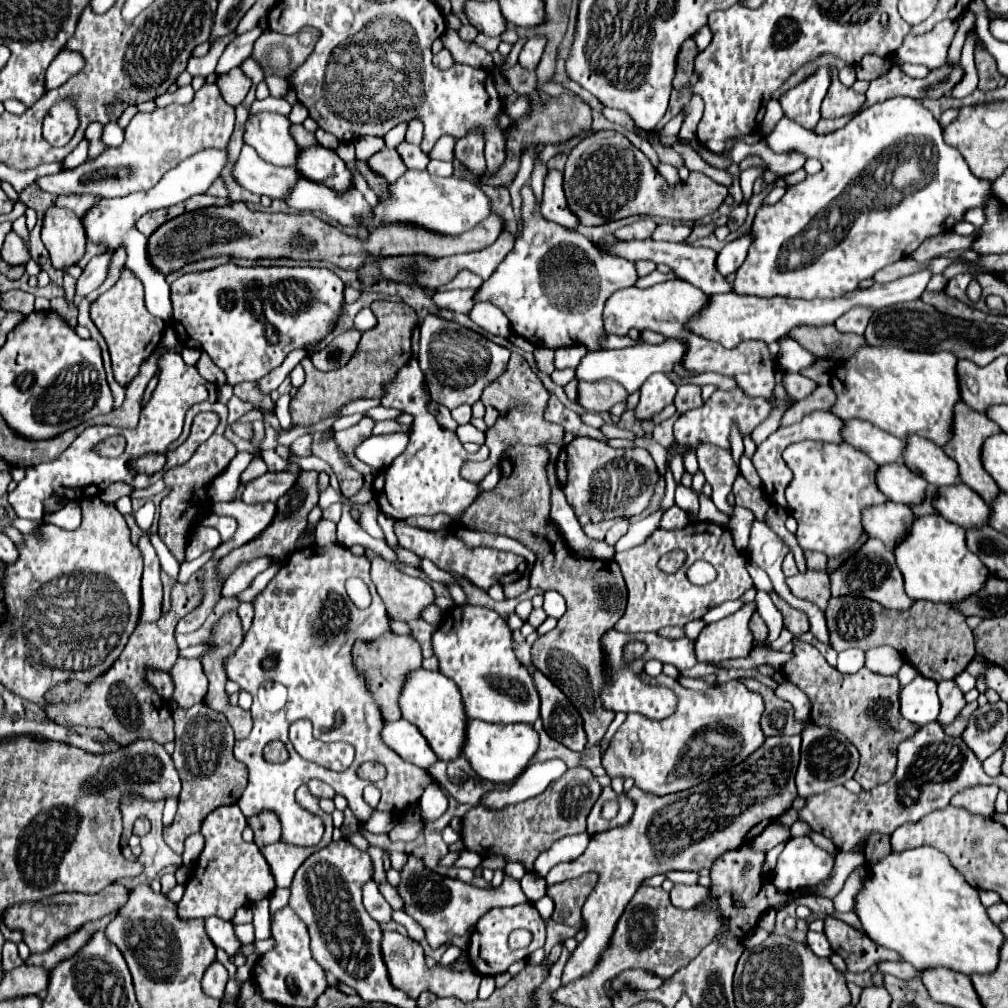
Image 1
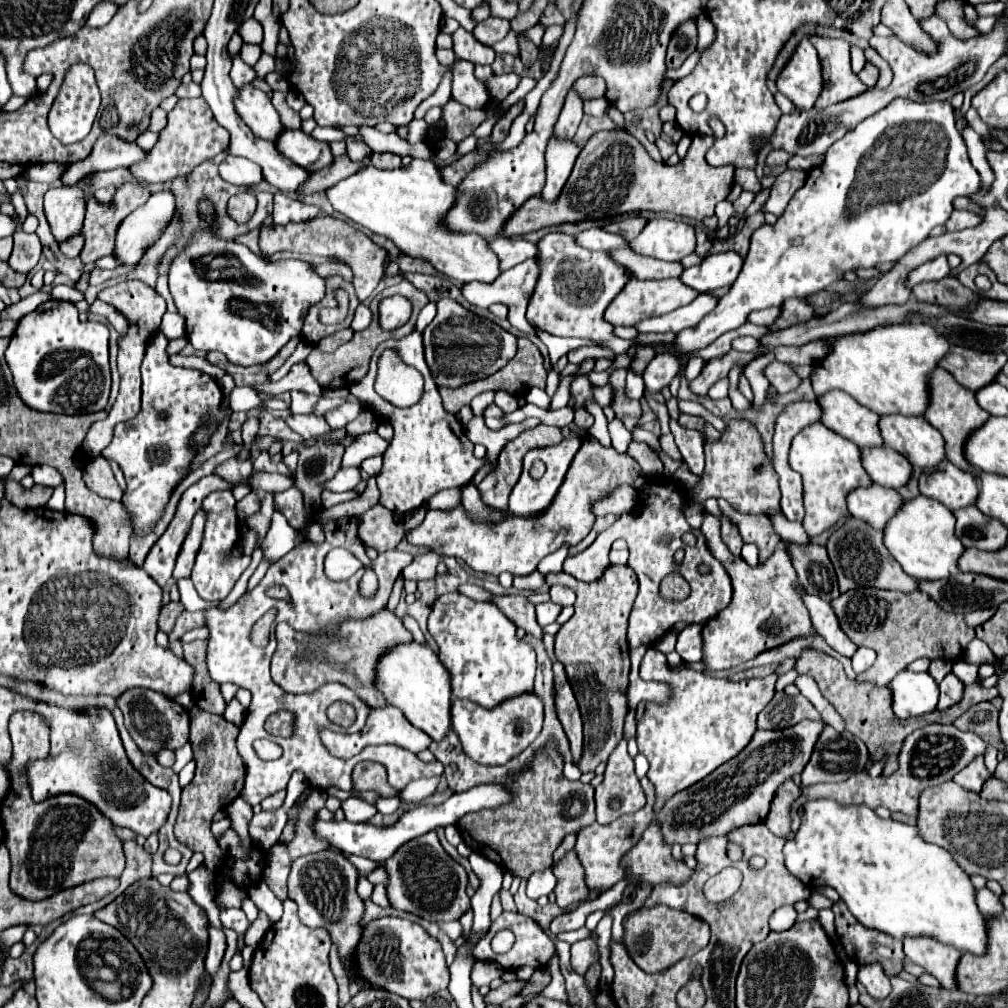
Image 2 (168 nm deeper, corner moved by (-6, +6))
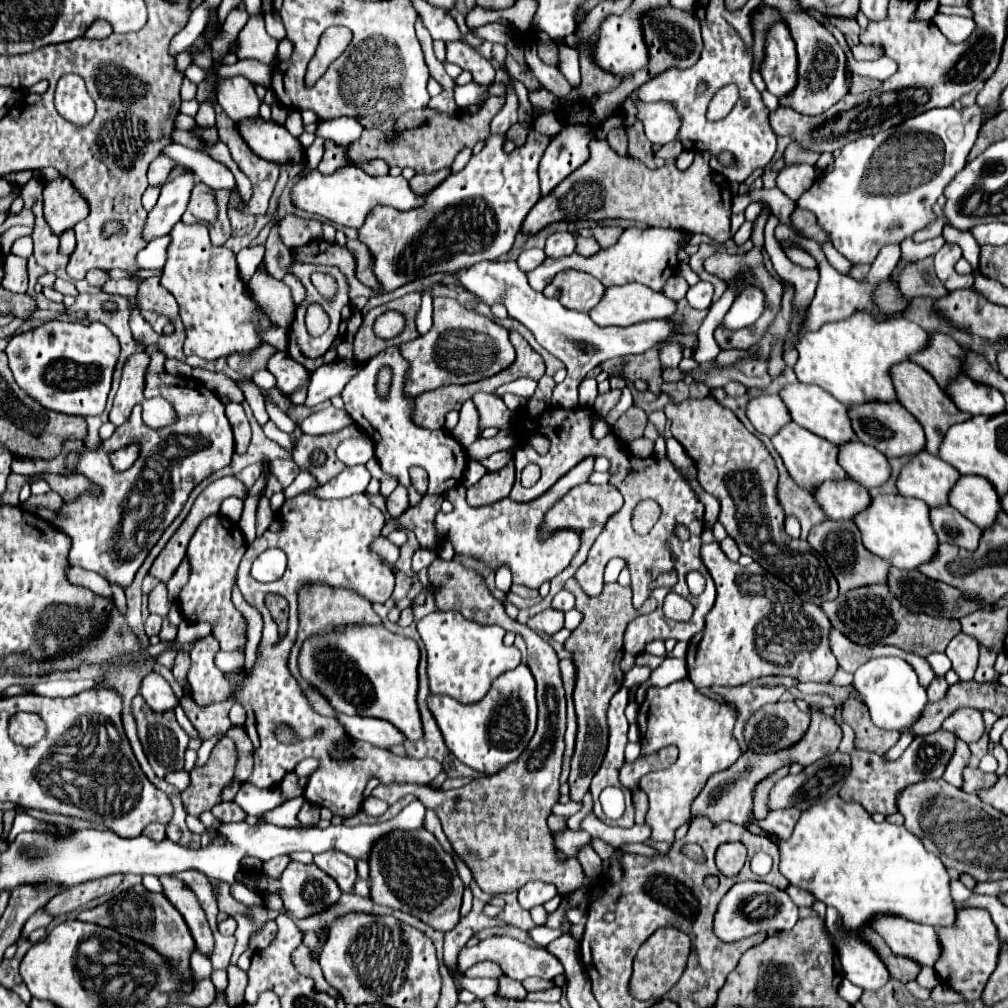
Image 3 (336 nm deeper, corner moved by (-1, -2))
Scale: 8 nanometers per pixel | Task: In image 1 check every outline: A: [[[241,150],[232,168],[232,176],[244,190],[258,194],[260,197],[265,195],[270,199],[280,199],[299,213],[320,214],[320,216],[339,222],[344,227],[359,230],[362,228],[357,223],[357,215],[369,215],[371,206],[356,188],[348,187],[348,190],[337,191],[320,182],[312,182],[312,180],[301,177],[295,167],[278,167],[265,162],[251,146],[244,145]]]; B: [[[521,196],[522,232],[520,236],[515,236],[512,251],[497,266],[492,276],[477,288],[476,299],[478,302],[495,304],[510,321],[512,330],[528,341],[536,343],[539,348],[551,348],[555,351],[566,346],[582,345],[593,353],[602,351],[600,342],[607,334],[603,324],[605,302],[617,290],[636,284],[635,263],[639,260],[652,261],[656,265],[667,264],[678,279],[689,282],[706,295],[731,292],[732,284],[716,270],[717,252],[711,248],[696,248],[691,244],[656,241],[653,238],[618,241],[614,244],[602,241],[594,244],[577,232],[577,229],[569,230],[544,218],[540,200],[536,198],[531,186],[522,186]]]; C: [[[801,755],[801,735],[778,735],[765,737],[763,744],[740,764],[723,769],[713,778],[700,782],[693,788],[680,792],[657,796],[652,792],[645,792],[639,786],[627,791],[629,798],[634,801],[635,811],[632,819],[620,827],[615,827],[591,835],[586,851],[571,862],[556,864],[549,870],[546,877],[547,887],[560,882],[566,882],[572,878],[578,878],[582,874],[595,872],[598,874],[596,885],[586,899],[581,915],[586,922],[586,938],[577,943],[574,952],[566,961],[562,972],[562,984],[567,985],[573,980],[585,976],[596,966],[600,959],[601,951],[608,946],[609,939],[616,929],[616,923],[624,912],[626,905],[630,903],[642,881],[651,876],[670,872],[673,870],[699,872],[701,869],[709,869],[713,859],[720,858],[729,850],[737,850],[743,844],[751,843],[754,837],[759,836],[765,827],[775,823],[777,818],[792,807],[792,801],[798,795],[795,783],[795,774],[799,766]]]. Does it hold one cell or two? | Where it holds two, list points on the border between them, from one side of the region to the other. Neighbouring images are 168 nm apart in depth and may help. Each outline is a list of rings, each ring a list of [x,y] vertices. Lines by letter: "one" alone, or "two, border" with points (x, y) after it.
A: two, border (301, 177), (288, 189), (283, 200)
B: two, border (597, 244), (605, 253), (625, 257), (634, 263)
C: one

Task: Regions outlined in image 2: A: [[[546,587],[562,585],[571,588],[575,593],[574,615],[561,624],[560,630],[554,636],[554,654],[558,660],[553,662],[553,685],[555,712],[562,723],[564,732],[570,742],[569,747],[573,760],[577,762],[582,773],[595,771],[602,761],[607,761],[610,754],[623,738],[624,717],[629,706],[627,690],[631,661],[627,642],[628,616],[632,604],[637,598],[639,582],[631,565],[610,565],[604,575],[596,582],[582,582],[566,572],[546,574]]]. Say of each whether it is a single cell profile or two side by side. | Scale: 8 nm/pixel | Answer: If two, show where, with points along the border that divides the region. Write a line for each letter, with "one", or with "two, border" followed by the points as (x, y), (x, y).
A: two, border (557, 661), (561, 663), (564, 669), (581, 716), (582, 752), (578, 762)

